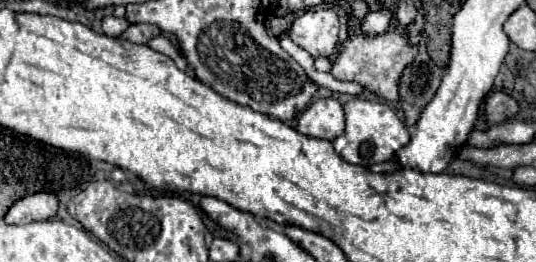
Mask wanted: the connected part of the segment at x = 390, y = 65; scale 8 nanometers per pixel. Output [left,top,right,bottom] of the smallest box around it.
[331,23,417,101]

